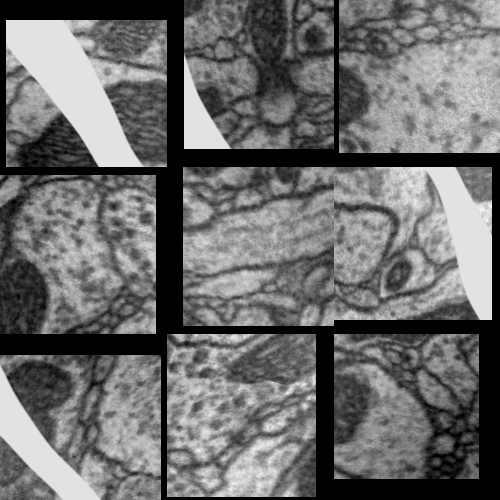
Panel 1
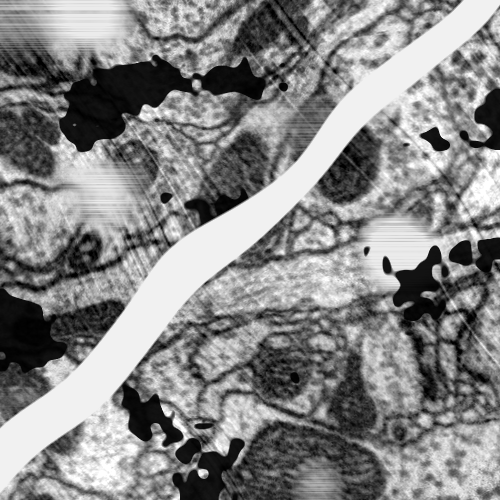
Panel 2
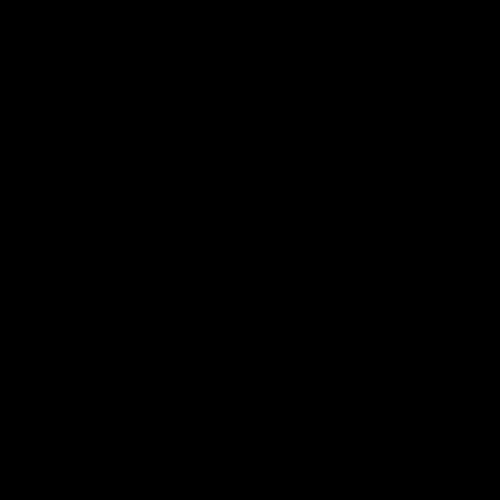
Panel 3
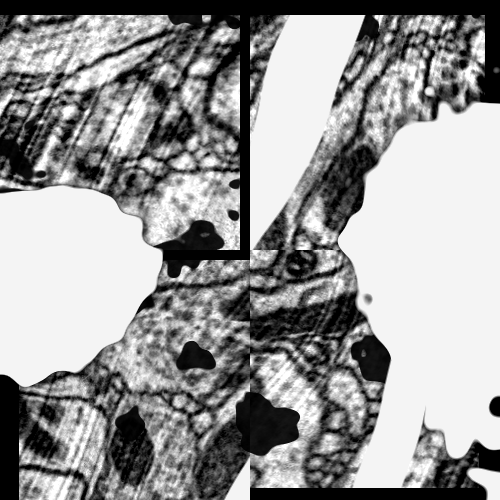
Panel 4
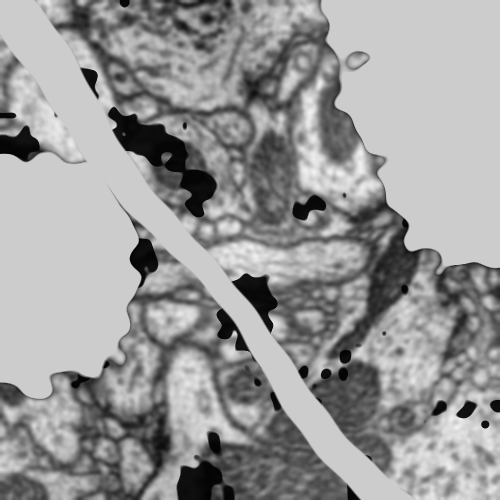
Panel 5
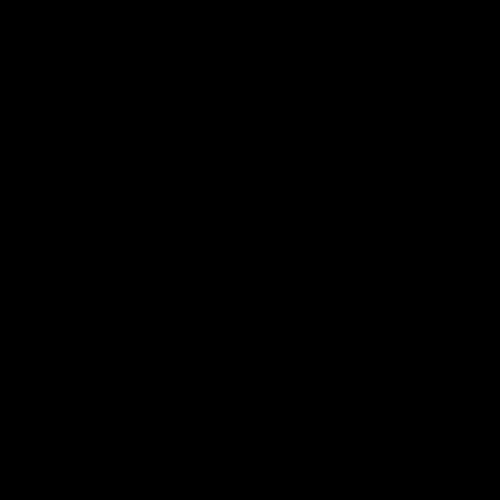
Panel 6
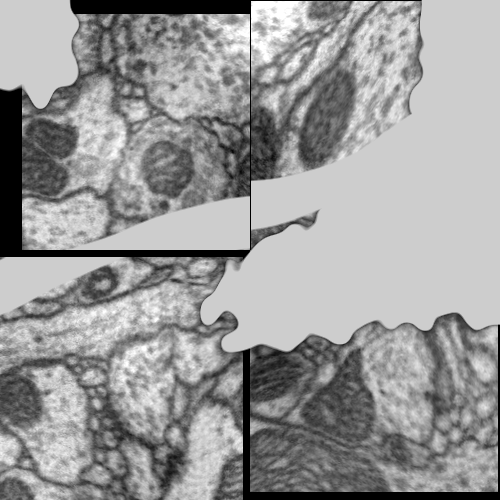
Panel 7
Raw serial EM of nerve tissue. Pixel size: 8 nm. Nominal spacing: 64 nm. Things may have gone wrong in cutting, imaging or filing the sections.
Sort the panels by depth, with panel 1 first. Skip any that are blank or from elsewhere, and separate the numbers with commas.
1, 4, 2, 7, 5

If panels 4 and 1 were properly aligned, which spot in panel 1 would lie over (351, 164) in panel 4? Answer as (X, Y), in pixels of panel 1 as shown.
(10, 273)

